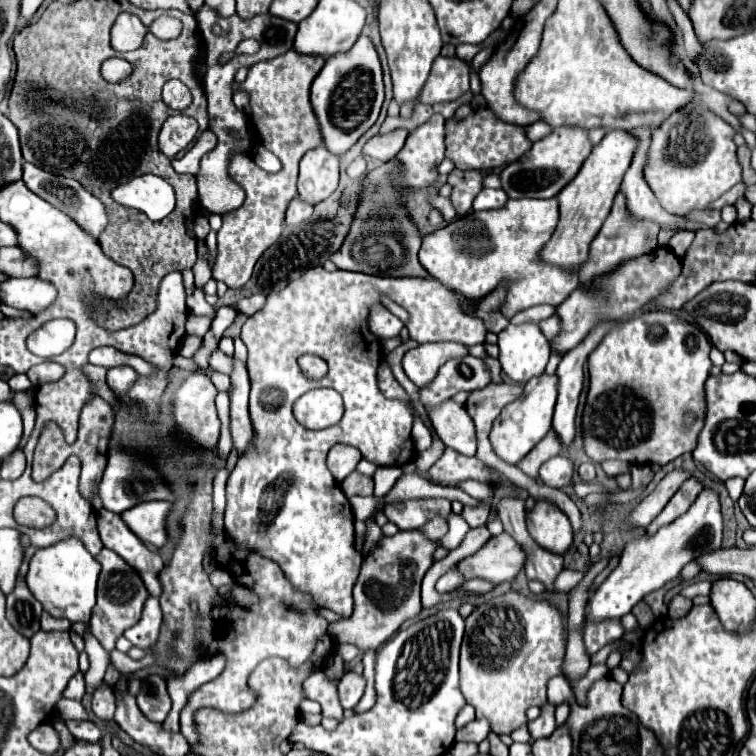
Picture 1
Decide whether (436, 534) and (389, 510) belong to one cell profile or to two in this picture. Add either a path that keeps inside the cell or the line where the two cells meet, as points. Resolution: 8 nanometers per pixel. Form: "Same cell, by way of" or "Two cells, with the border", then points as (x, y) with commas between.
Two cells, with the border (419, 530), (435, 517), (442, 517), (447, 520)

